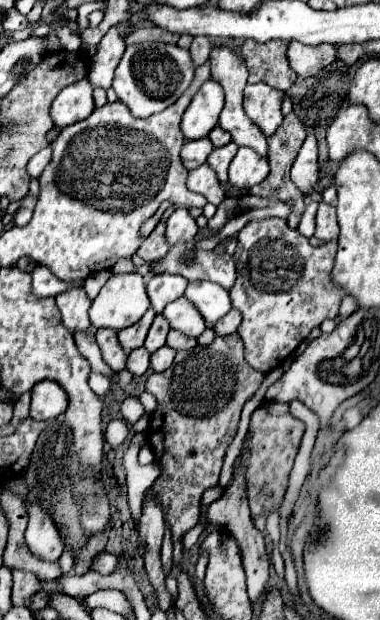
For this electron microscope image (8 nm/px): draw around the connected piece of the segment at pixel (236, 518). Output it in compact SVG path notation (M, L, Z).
M243 449L237 457L237 463L235 463L235 471L233 471L233 481L231 485L225 489L225 493L213 501L207 509L207 517L209 517L209 523L217 523L221 527L227 527L235 539L239 541L241 545L241 555L243 555L243 567L245 567L245 573L247 573L247 593L249 593L249 599L255 603L257 599L261 599L261 595L265 593L265 585L267 585L267 579L269 579L269 557L265 553L265 543L263 543L263 533L255 529L255 525L251 523L251 517L249 517L249 507L247 507L247 491L245 491L245 461L247 461L247 455L245 455L247 449Z

